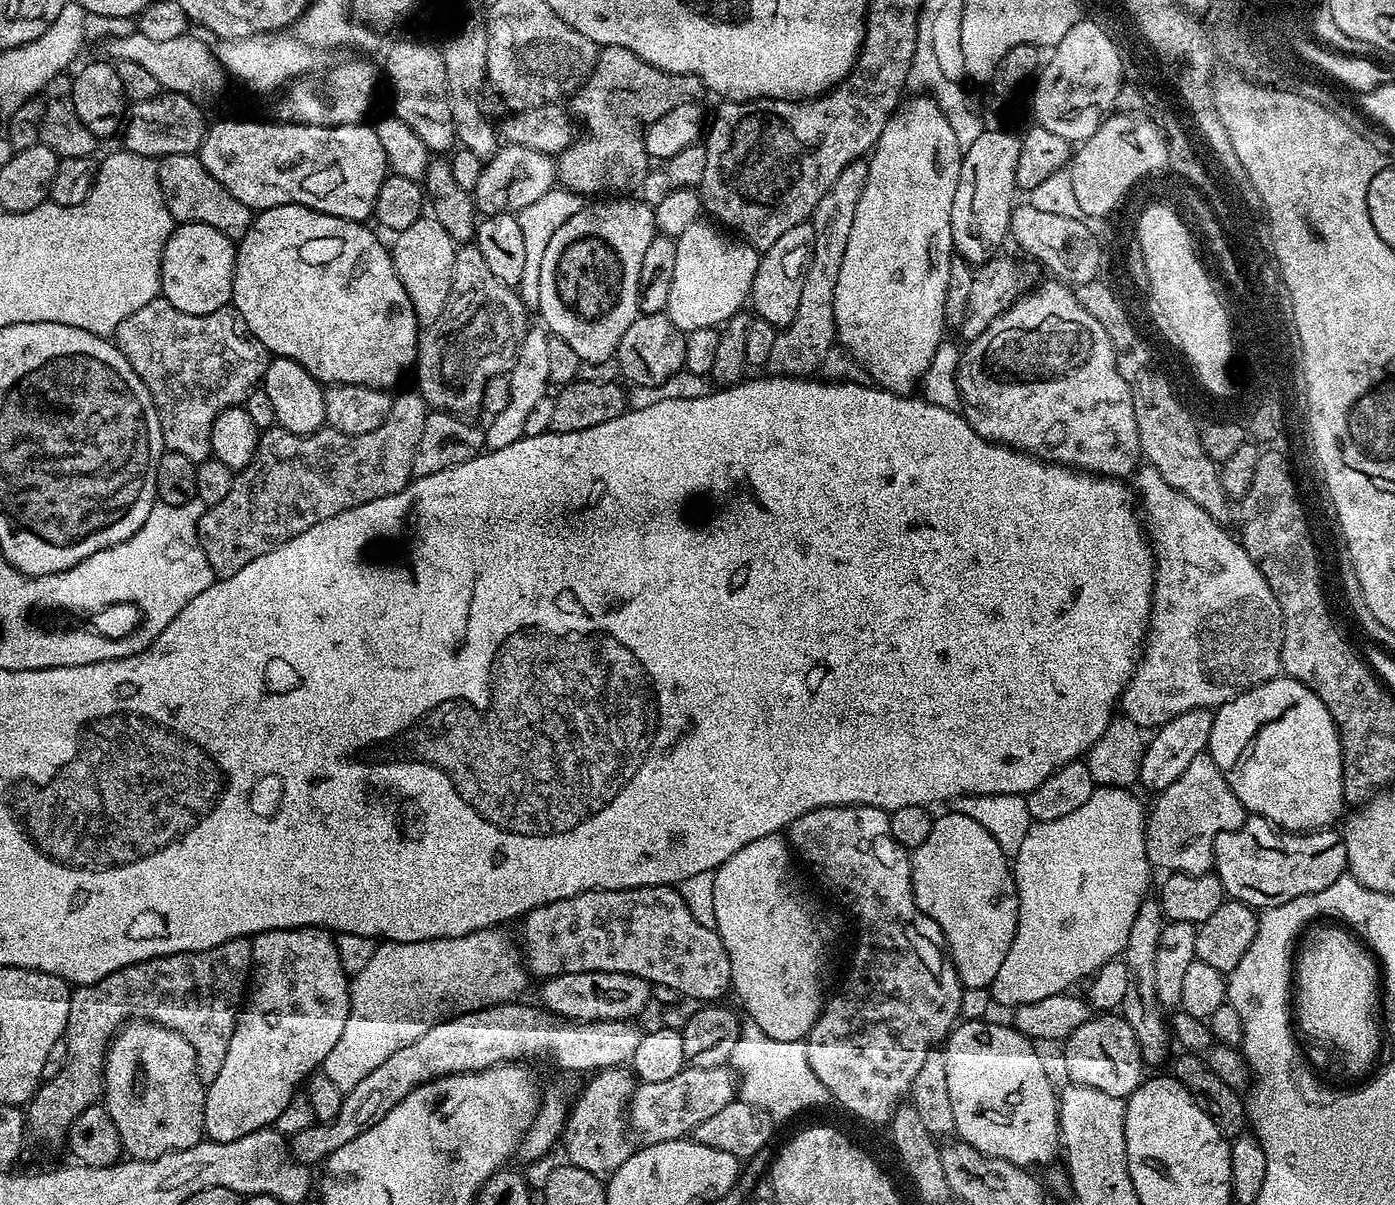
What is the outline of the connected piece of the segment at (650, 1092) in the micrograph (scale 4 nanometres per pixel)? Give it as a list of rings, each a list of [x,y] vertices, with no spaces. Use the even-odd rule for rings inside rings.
[[[685,1066],[666,1082],[641,1083],[628,1106],[631,1131],[644,1144],[685,1139],[706,1118],[718,1114],[731,1100],[737,1099],[738,1080],[731,1067],[693,1068]]]

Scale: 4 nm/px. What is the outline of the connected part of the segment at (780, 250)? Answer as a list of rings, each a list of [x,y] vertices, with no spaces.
[[[805,222],[798,226],[790,226],[790,230],[786,230],[786,234],[778,238],[778,242],[774,242],[774,246],[763,249],[752,283],[750,308],[759,319],[770,322],[777,330],[787,328],[798,314],[798,302],[802,298],[802,282],[812,257],[813,246],[814,230],[811,223]]]

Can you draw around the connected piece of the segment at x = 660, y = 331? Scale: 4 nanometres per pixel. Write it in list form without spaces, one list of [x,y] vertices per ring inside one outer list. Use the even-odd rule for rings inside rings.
[[[655,312],[654,314],[641,314],[636,317],[634,322],[630,322],[626,334],[622,334],[622,338],[616,347],[616,355],[614,357],[615,367],[620,368],[620,372],[629,380],[629,385],[638,387],[656,387],[666,382],[671,375],[684,368],[684,359],[686,358],[686,336],[678,330],[678,326],[674,326],[674,322],[670,322],[670,318],[664,312]]]

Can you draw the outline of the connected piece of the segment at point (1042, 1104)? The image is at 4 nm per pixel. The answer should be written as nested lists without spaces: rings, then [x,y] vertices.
[[[966,1020],[957,1023],[956,1027],[949,1032],[946,1047],[943,1049],[946,1062],[947,1089],[950,1090],[951,1105],[954,1110],[954,1122],[956,1123],[955,1135],[963,1143],[974,1146],[974,1150],[978,1150],[982,1155],[1002,1158],[1006,1162],[1016,1164],[1020,1168],[1031,1169],[1033,1167],[1032,1164],[1050,1163],[1061,1151],[1060,1106],[1057,1089],[1055,1087],[1052,1089],[1052,1080],[1048,1077],[1048,1068],[1044,1065],[1043,1058],[1036,1053],[1037,1045],[1029,1037],[1023,1036],[1014,1026],[1008,1025],[1007,1028],[1004,1024],[987,1024],[984,1020]]]

